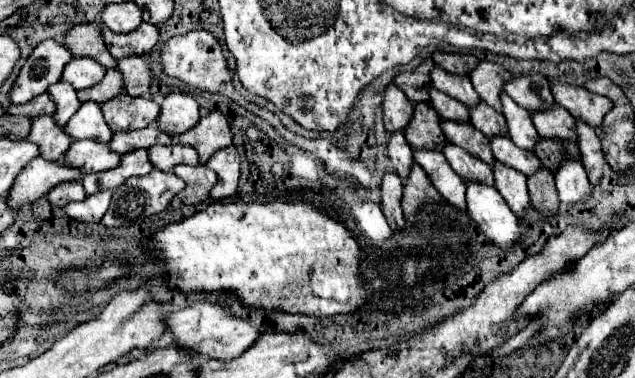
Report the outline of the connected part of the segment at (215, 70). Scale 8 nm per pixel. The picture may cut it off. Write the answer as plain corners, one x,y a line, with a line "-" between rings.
192,30
182,36
170,38
162,48
162,62
166,74
190,84
198,86
200,90
220,92
236,102
236,88
232,84
232,70
228,66
228,60
224,56
224,50
218,42
218,38
208,30

